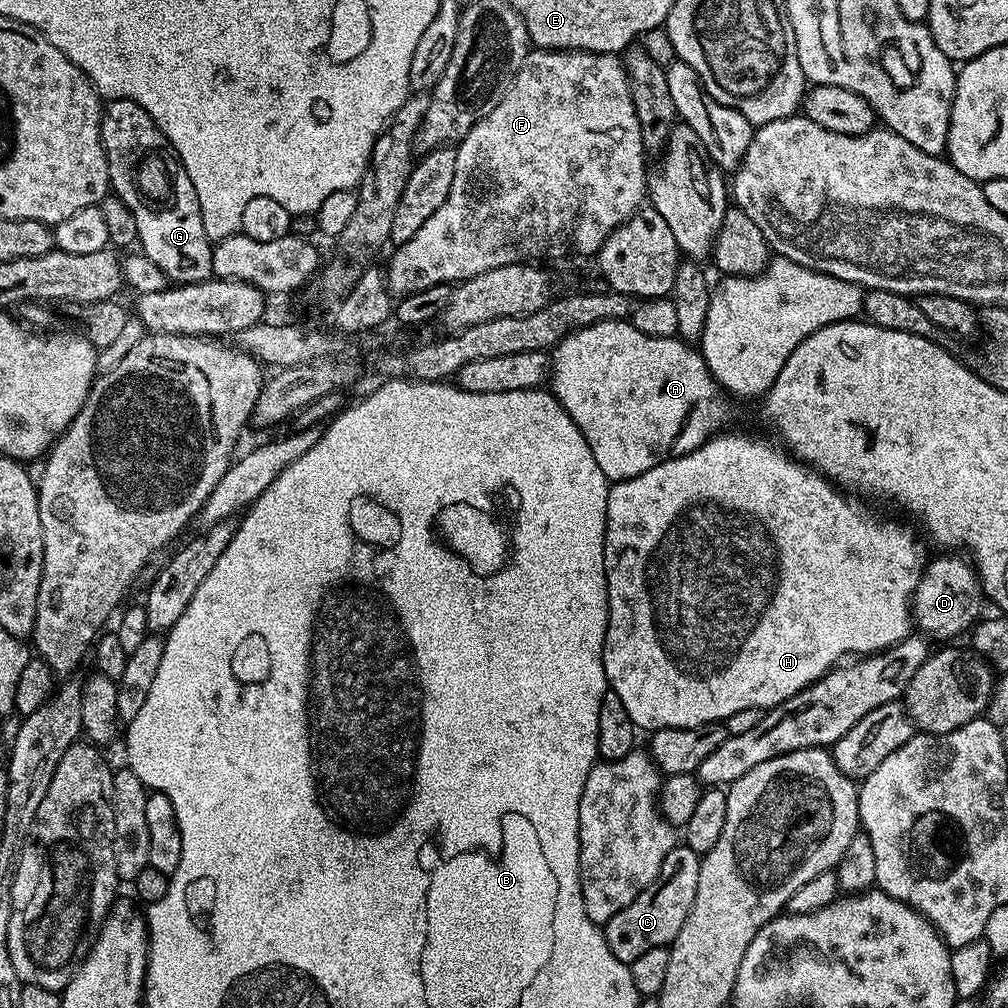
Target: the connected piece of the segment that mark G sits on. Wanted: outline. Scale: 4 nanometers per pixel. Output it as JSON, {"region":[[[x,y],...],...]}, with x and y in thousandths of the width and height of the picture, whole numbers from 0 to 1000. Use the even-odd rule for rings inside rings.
{"region":[[[107,99],[99,113],[99,139],[103,142],[103,152],[107,162],[107,181],[110,189],[125,204],[129,204],[129,212],[133,212],[133,220],[137,220],[137,242],[142,253],[149,256],[162,268],[164,275],[171,280],[192,282],[211,273],[210,248],[206,233],[200,228],[200,212],[196,204],[196,192],[192,192],[192,185],[179,163],[178,158],[169,154],[167,138],[157,129],[157,125],[145,113],[141,105],[128,99]],[[148,167],[151,171],[159,171],[167,167],[167,194],[142,194],[135,188],[135,174]]]}

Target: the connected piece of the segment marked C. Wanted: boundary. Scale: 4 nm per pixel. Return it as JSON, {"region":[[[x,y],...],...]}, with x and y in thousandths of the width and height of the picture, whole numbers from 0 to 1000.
{"region":[[[682,839],[667,841],[657,855],[653,871],[649,871],[649,875],[645,875],[645,879],[641,879],[637,887],[625,895],[625,899],[613,903],[613,907],[609,907],[609,911],[598,918],[597,924],[609,950],[624,957],[629,954],[629,950],[641,946],[641,942],[666,938],[688,899],[688,887],[692,887],[694,854],[692,846]]]}

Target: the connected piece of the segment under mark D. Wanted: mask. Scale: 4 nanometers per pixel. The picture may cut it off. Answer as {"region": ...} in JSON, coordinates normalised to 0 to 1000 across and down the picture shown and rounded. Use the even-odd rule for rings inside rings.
{"region":[[[933,552],[930,556],[921,556],[916,564],[907,592],[907,615],[918,623],[916,626],[922,632],[948,631],[955,623],[963,624],[973,614],[972,595],[974,580],[967,563],[952,552]]]}

